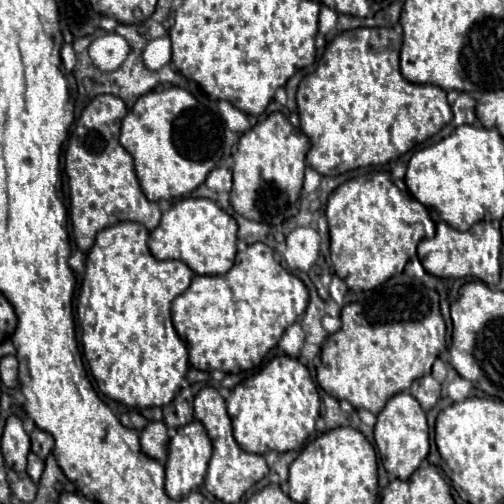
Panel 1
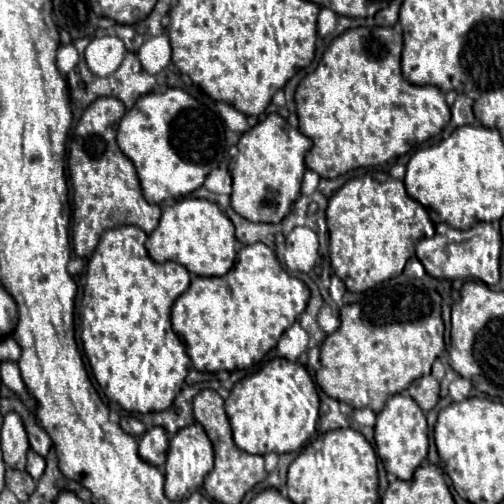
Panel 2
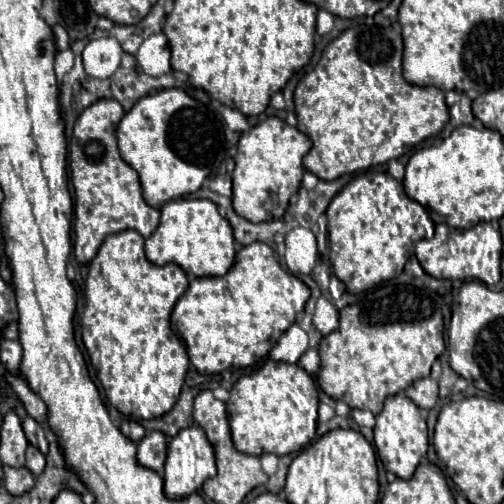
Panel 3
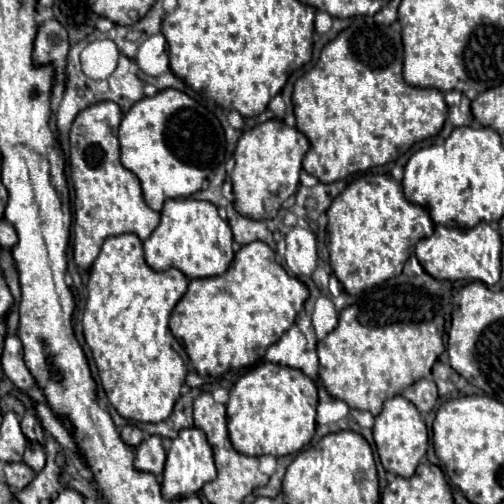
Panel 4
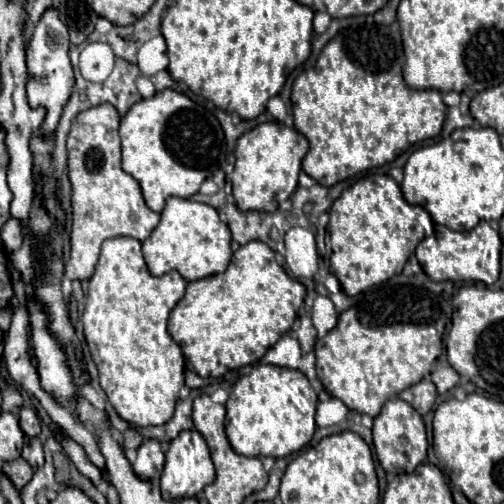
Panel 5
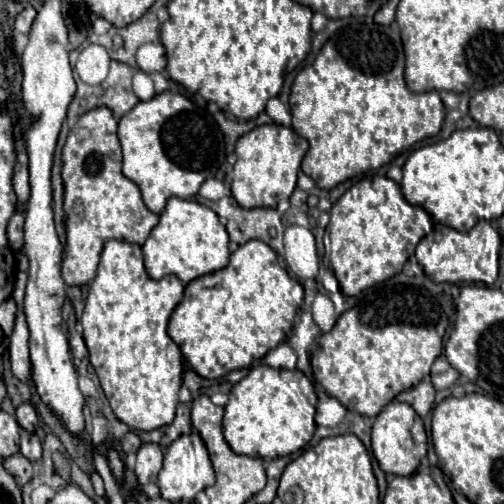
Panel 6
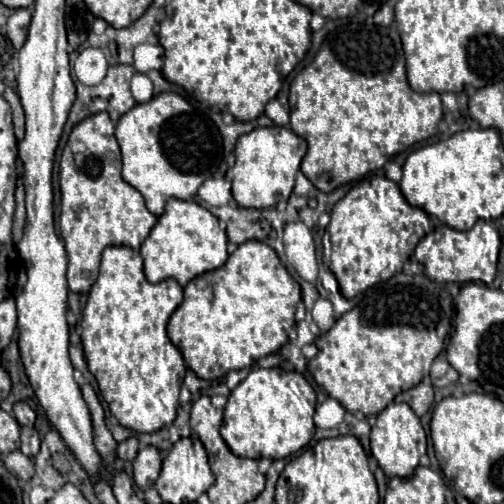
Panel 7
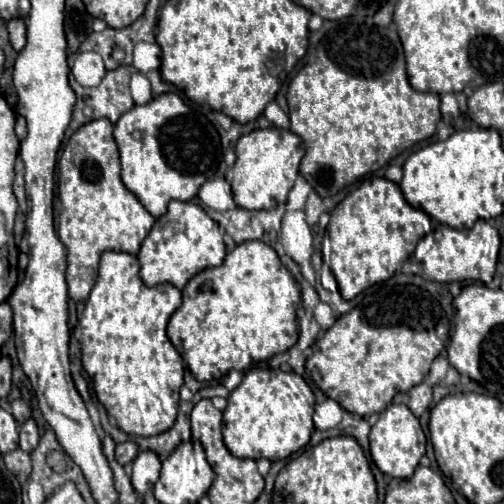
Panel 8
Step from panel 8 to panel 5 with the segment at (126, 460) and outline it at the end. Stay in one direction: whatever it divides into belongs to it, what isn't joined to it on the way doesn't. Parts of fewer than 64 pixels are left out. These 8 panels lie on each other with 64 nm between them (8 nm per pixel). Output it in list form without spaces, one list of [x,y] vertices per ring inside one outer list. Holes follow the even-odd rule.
[[[128,428],[124,432],[124,448],[138,448],[142,444],[142,436],[136,428]]]

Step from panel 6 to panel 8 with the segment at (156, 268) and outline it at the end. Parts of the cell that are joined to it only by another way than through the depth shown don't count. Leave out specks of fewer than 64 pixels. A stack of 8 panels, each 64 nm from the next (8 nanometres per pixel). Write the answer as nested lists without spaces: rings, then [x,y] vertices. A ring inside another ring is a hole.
[[[172,200],[168,204],[168,212],[156,220],[150,234],[142,242],[142,248],[138,252],[140,278],[146,286],[172,282],[182,290],[186,282],[196,276],[196,272],[220,266],[224,262],[224,256],[226,244],[220,226],[194,202]]]

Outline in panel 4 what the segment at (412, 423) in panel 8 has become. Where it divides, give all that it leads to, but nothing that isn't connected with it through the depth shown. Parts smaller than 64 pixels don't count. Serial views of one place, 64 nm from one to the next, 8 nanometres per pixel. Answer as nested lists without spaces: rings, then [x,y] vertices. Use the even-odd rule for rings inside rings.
[[[394,396],[384,402],[384,410],[376,416],[374,424],[374,444],[380,456],[382,466],[398,476],[412,476],[418,462],[426,456],[428,450],[428,430],[418,412],[418,408],[404,396]]]

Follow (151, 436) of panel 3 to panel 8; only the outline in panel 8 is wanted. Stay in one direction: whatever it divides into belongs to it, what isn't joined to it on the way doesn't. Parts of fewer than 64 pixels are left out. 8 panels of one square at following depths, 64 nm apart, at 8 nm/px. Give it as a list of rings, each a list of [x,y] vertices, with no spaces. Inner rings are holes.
[[[138,452],[134,464],[132,464],[132,486],[136,490],[136,494],[144,494],[148,490],[152,490],[152,486],[158,480],[160,474],[160,458],[156,456],[156,452]]]

